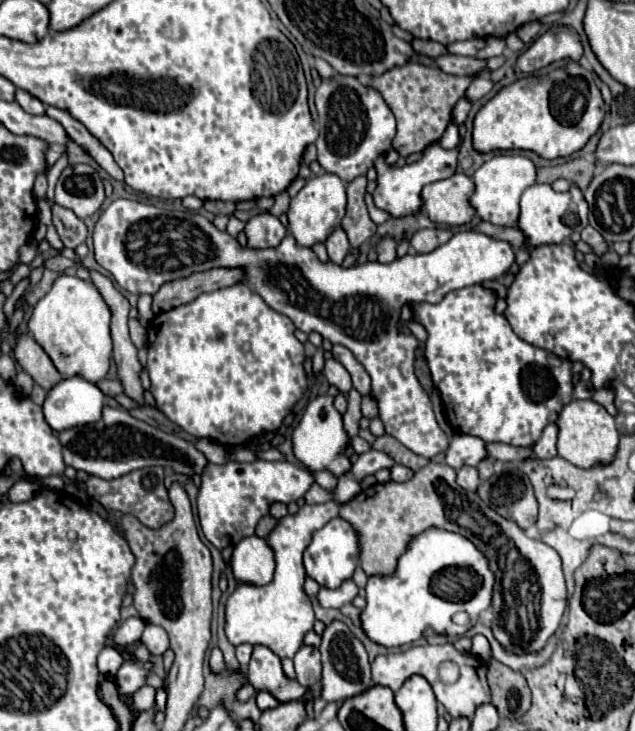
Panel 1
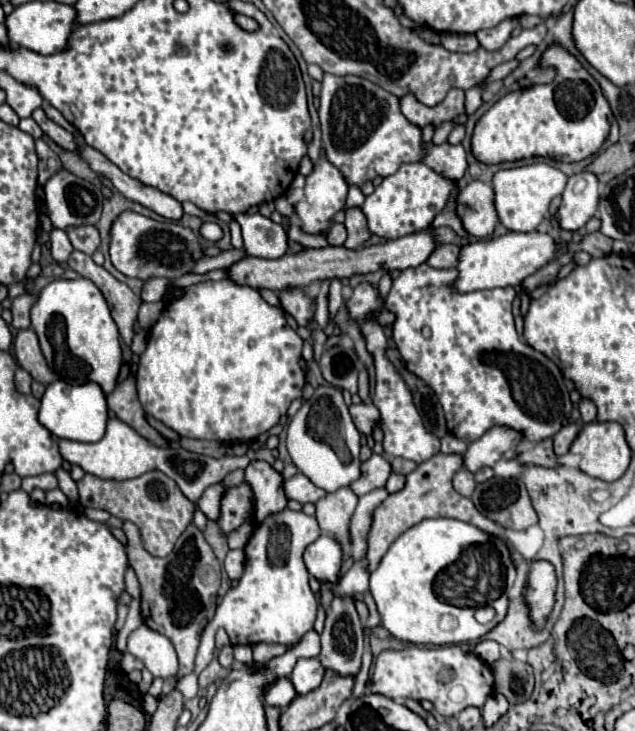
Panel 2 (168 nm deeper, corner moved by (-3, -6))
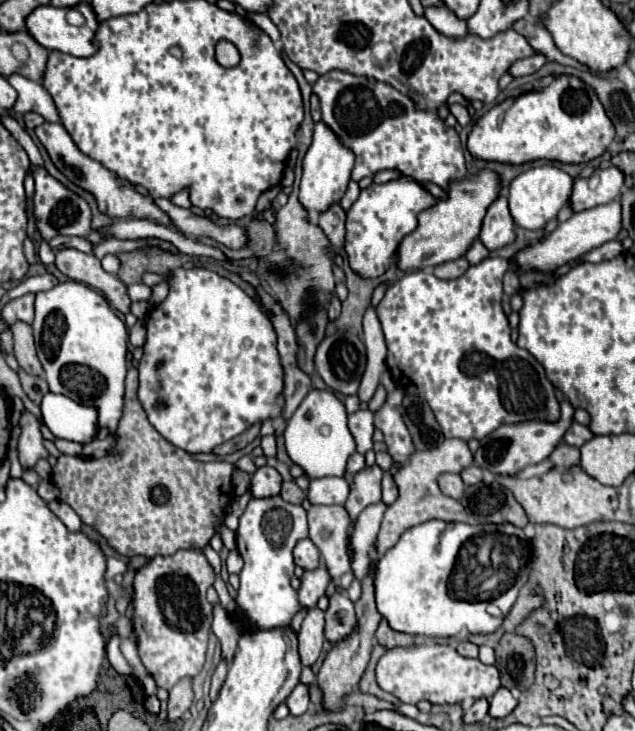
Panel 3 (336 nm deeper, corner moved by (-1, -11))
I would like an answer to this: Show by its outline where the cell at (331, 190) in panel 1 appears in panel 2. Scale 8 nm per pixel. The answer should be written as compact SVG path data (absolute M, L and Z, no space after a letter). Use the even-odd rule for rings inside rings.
M321 156L321 162L315 164L313 172L307 176L305 182L305 198L295 204L297 218L301 220L301 230L307 234L325 234L329 232L333 224L333 216L339 210L345 210L345 198L347 198L347 182L343 180L343 174L327 162L325 156Z

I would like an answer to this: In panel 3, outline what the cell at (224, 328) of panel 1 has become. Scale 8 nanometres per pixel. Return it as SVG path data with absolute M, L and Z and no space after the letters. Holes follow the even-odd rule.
M175 269L169 277L169 295L163 303L159 303L157 307L153 307L149 319L147 319L147 341L145 341L145 351L143 357L139 361L139 399L143 403L143 407L147 409L149 421L151 425L175 447L187 451L187 453L211 453L217 445L241 435L247 427L251 427L257 421L265 421L265 419L275 419L281 415L281 407L283 407L283 367L281 367L281 359L275 347L277 335L273 335L273 325L269 321L269 317L261 311L261 307L241 289L237 287L231 279L221 277L215 271L209 269ZM163 401L167 407L165 409L155 409L155 403Z

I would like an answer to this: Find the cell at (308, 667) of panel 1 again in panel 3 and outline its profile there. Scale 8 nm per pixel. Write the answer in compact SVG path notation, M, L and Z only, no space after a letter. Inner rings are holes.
M299 683L285 703L287 703L291 715L303 715L309 709L309 687Z

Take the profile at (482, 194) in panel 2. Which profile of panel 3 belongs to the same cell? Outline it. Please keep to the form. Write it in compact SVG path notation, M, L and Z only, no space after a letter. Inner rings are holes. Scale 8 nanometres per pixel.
M505 193L497 199L497 203L493 203L493 207L489 207L479 239L489 251L501 249L515 241L515 221L509 213L509 203Z

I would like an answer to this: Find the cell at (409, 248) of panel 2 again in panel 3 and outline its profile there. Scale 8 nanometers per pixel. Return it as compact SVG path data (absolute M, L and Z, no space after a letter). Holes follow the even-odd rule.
M481 169L475 175L467 175L465 179L451 181L447 187L447 197L437 199L437 203L419 213L419 227L407 235L399 247L399 269L415 271L415 269L433 269L441 263L459 259L467 253L471 243L479 237L483 217L489 205L499 197L501 177L491 169Z

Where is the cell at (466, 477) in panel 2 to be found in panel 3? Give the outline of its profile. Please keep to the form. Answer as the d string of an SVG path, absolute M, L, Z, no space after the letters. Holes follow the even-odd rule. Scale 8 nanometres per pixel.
M441 473L441 475L437 477L437 483L439 483L439 489L441 489L445 495L449 495L449 497L453 497L453 499L461 499L465 485L463 485L463 481L461 481L459 475L455 475L455 473Z

